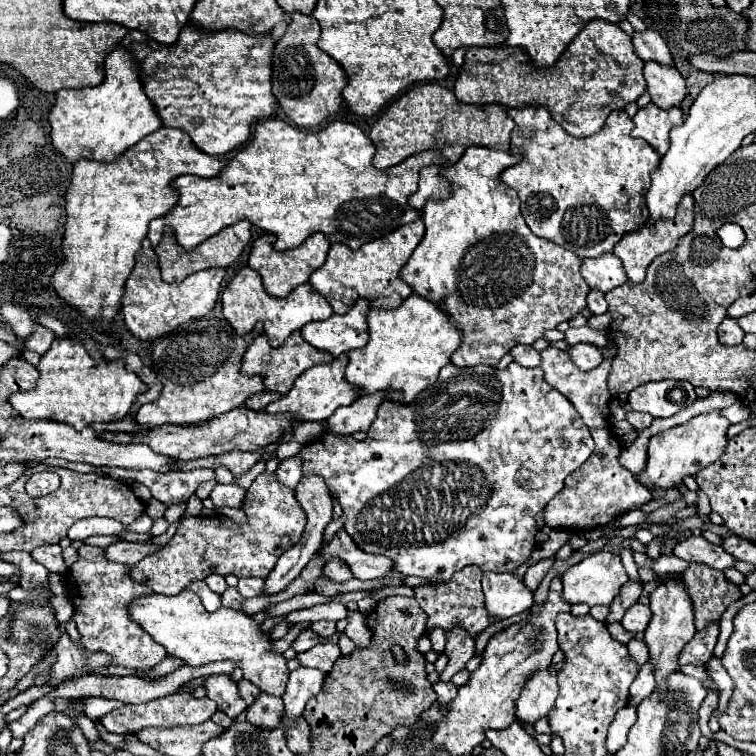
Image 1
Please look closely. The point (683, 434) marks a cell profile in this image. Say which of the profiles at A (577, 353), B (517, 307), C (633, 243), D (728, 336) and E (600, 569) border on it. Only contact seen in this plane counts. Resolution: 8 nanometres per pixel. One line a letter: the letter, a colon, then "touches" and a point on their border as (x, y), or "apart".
A: apart
B: apart
C: apart
D: apart
E: apart

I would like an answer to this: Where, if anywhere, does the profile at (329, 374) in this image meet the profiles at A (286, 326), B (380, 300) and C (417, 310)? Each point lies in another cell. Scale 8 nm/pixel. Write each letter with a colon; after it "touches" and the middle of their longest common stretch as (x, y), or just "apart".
A: apart
B: apart
C: touches (350, 381)

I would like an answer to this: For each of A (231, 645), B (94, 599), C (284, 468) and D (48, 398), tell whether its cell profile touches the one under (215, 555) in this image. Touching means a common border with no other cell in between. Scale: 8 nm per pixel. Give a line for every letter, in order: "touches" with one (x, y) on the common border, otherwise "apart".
A: touches (169, 595)
B: touches (140, 581)
C: touches (282, 485)
D: apart

